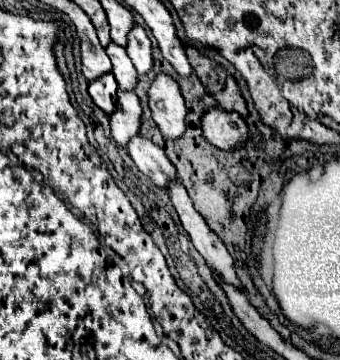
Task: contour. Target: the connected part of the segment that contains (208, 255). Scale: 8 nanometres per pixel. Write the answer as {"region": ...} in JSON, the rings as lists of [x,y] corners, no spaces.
{"region":[[[170,180],[166,184],[166,190],[168,190],[168,196],[170,196],[170,200],[172,200],[172,204],[180,216],[184,230],[188,232],[188,236],[192,238],[192,244],[204,256],[208,266],[212,270],[218,270],[218,274],[222,274],[222,278],[226,278],[226,282],[234,282],[234,286],[242,288],[242,284],[234,272],[232,256],[228,254],[224,242],[206,226],[204,218],[194,210],[190,196],[188,196],[186,188],[182,186],[182,182]]]}

